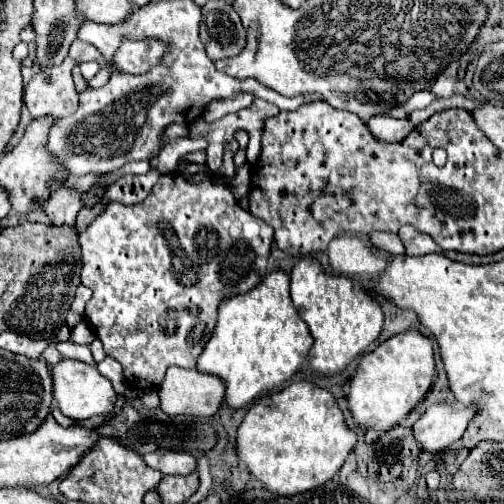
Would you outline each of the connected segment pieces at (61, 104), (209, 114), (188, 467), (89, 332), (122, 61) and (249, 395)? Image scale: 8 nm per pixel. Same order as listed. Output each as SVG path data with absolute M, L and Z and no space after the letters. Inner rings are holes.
M70 57L58 67L42 69L32 77L24 89L24 103L32 115L38 117L70 117L78 109L78 91L74 89L72 69L77 65Z
M238 95L238 97L234 97L234 99L214 101L214 103L210 103L210 105L204 109L204 115L202 115L202 117L204 117L206 123L214 123L214 121L222 119L224 115L234 113L234 111L238 111L238 109L250 105L250 103L252 103L252 95Z
M158 449L152 453L146 453L142 457L150 469L160 471L162 475L188 475L196 469L196 459L188 453L180 451L166 451Z
M80 321L70 333L70 341L76 345L90 345L94 341L94 337L96 337L94 329L88 321Z
M122 39L118 53L114 53L114 65L126 73L146 73L146 69L154 67L162 61L166 49L170 49L164 41L158 39Z
M274 271L250 293L230 297L222 301L218 309L216 329L198 357L196 369L216 375L224 383L224 405L230 409L242 409L260 395L290 381L312 347L312 335L292 305L288 285L290 277L282 271Z

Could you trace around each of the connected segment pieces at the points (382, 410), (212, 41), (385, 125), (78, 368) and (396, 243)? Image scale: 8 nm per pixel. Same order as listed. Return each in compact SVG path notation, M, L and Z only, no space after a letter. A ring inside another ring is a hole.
M404 331L390 337L360 359L348 389L348 409L352 419L364 431L376 431L376 435L388 433L426 397L434 377L434 353L428 337L418 331Z
M208 1L202 7L200 39L212 61L236 57L246 47L246 31L240 17L224 1Z
M372 117L368 121L370 133L384 143L396 143L404 141L410 131L414 129L414 123L410 119L394 119L394 117Z
M62 359L52 367L52 381L54 381L54 401L58 403L58 409L72 419L84 421L94 415L104 415L114 409L116 403L116 391L112 389L112 383L98 373L96 367L90 367L82 361L74 359Z
M370 233L368 235L370 243L380 249L380 251L386 251L390 255L400 255L404 253L404 245L400 241L398 235L392 235L392 233Z

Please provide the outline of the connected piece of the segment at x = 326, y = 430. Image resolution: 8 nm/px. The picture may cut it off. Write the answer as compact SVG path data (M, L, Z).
M292 383L284 391L272 392L254 403L242 425L238 427L236 435L236 457L238 461L246 463L250 475L262 483L262 487L280 497L292 497L296 493L306 493L326 481L332 481L340 467L344 465L346 457L356 445L356 433L352 433L346 423L336 399L310 383Z

